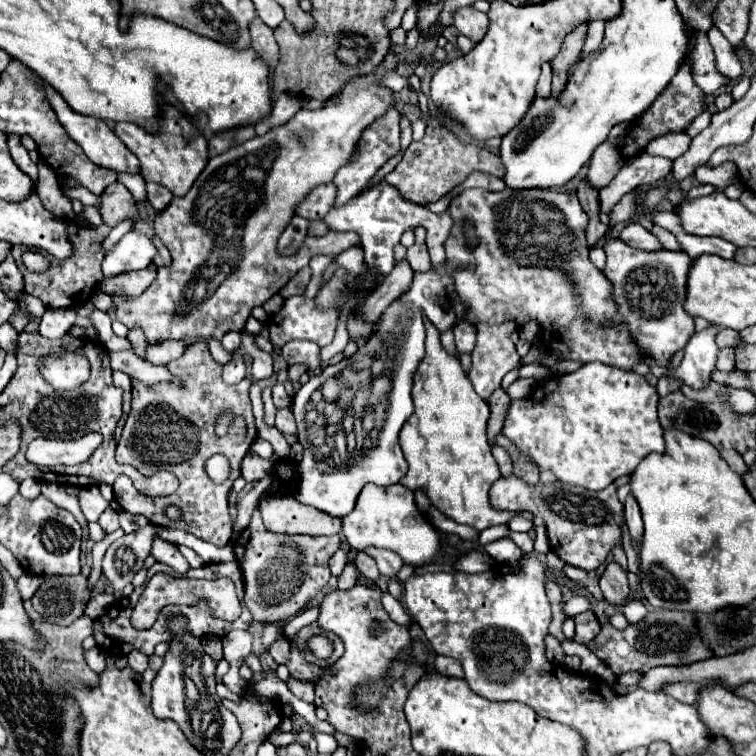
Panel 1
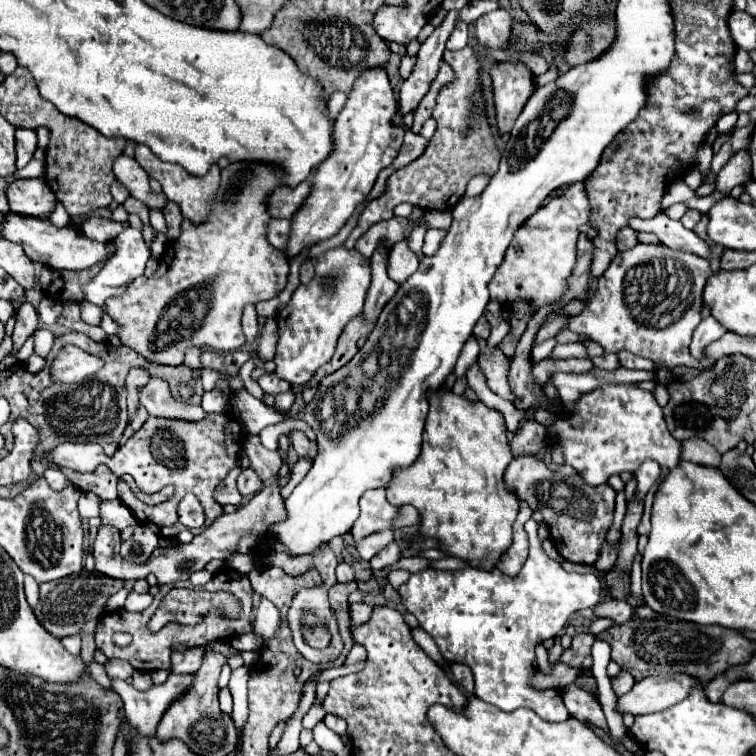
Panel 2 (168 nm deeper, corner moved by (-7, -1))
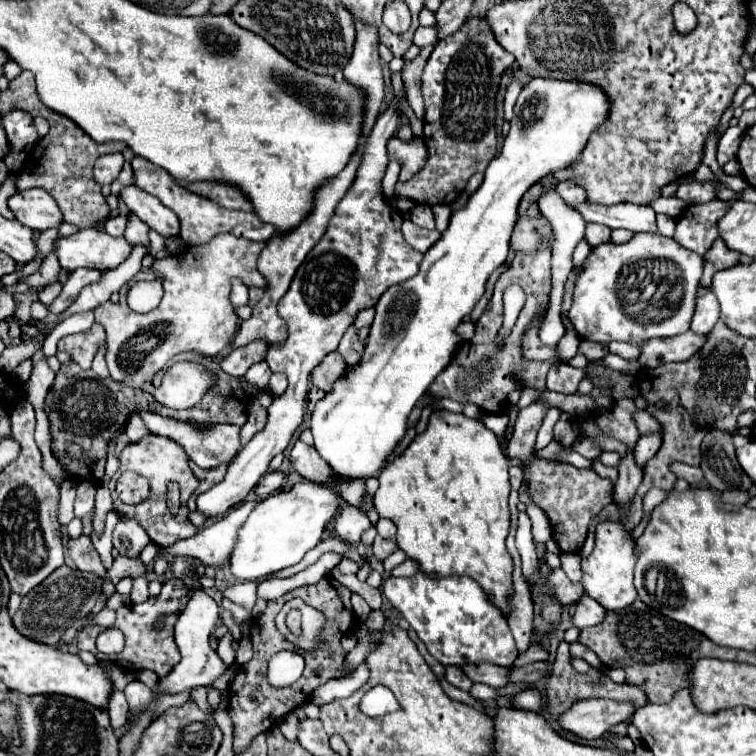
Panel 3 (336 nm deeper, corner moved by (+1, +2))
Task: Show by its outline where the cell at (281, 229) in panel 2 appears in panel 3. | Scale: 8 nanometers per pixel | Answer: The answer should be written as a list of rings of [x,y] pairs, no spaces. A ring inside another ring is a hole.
[[[136,156],[132,160],[132,168],[134,168],[134,184],[140,190],[156,196],[166,208],[170,208],[178,216],[178,220],[180,220],[180,238],[182,238],[184,246],[188,246],[188,248],[200,246],[200,244],[212,240],[216,234],[224,234],[224,232],[230,232],[230,234],[234,234],[238,238],[246,238],[246,240],[254,240],[254,242],[266,242],[276,232],[274,226],[260,222],[260,218],[254,212],[226,210],[226,208],[220,208],[216,202],[212,202],[208,198],[202,198],[198,194],[188,192],[186,188],[178,186],[176,180],[164,168],[158,168],[158,166],[150,164],[144,158]]]

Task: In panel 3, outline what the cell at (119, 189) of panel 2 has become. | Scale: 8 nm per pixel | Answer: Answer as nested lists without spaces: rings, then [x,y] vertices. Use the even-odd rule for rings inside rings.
[[[104,154],[96,160],[94,164],[94,178],[98,184],[112,184],[116,180],[116,176],[120,174],[124,164],[122,154]]]

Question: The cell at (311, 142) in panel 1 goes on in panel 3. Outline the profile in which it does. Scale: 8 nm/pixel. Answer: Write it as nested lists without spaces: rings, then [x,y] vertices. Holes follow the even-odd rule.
[[[218,234],[212,242],[208,242],[204,246],[190,248],[188,254],[184,254],[184,256],[168,256],[164,260],[156,260],[152,266],[154,272],[138,272],[128,284],[124,284],[120,288],[120,300],[116,304],[112,304],[108,300],[108,302],[96,306],[94,308],[96,322],[100,322],[104,326],[106,336],[108,336],[106,364],[108,364],[112,380],[124,382],[126,386],[132,386],[132,388],[140,388],[144,392],[150,392],[154,374],[160,372],[166,366],[166,362],[170,358],[174,358],[176,354],[196,350],[204,356],[216,356],[218,352],[222,352],[230,344],[232,336],[238,330],[238,316],[234,314],[234,308],[228,300],[230,280],[240,278],[246,286],[266,286],[264,276],[256,268],[256,260],[258,260],[260,252],[264,250],[264,246],[266,246],[266,242],[252,242],[252,240],[236,238],[232,234]],[[156,272],[160,272],[164,276],[164,280],[162,280],[164,298],[162,298],[160,306],[150,310],[148,314],[136,314],[134,310],[128,308],[126,294],[128,294],[130,286],[138,280],[156,280]]]

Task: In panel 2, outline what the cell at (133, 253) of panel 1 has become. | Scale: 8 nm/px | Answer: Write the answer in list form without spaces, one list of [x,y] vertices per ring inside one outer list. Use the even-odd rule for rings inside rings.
[[[134,227],[124,229],[116,239],[116,253],[104,263],[100,273],[84,287],[86,301],[102,305],[108,297],[124,293],[126,285],[136,277],[144,275],[146,261],[150,259],[150,249],[142,233]]]

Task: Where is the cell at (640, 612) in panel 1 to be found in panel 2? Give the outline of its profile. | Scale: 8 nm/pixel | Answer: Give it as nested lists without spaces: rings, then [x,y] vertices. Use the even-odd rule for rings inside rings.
[[[610,601],[610,603],[598,603],[594,607],[594,613],[600,617],[608,617],[616,623],[628,623],[634,615],[634,607],[628,605],[628,601]]]

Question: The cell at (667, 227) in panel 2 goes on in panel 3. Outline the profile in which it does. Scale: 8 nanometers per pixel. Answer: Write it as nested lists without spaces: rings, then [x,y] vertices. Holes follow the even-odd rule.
[[[582,202],[574,206],[586,222],[604,224],[608,228],[624,228],[632,232],[656,232],[656,214],[650,206],[636,204],[616,204],[604,206],[594,202]]]

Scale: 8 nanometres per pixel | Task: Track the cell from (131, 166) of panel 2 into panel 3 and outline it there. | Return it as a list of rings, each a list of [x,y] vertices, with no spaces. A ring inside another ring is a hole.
[[[126,186],[120,196],[130,212],[134,212],[162,238],[176,238],[180,234],[180,220],[176,218],[176,214],[172,214],[172,210],[166,210],[166,206],[162,206],[162,202],[154,196],[142,192],[136,186]]]

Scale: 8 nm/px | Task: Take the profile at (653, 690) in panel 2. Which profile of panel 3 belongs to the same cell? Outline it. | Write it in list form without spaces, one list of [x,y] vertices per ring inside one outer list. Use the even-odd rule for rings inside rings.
[[[586,698],[586,700],[574,702],[570,710],[560,714],[558,722],[562,730],[572,732],[586,740],[594,740],[594,738],[600,738],[606,730],[610,730],[618,722],[632,716],[632,710],[634,706],[628,706],[628,702]]]

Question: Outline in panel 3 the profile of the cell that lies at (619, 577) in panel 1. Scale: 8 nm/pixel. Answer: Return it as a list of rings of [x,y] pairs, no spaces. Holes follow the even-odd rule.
[[[628,450],[628,454],[620,458],[620,464],[618,464],[614,502],[618,502],[622,508],[628,508],[630,498],[634,496],[640,482],[642,482],[642,468],[636,464],[636,460],[632,460],[632,450]]]

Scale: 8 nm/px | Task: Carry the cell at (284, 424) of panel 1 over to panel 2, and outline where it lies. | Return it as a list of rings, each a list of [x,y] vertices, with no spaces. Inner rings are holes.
[[[292,431],[292,433],[290,433],[290,443],[294,445],[294,449],[298,451],[300,457],[304,457],[304,455],[314,457],[314,455],[316,455],[316,445],[314,445],[314,443],[310,445],[308,437],[306,437],[302,431]]]

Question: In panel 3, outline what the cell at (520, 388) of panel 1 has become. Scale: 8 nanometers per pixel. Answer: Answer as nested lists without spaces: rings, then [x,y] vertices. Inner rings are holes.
[[[566,332],[562,336],[562,340],[558,342],[558,356],[562,362],[568,362],[570,358],[576,356],[578,352],[578,344],[580,344],[580,336],[576,332]]]

